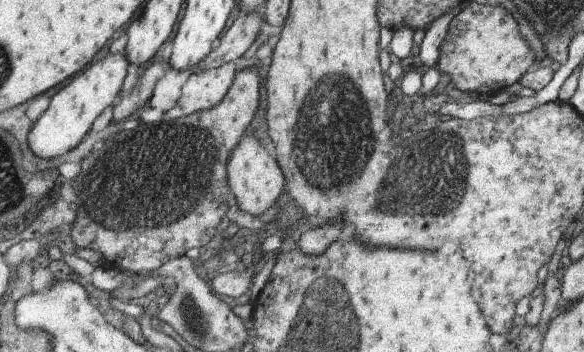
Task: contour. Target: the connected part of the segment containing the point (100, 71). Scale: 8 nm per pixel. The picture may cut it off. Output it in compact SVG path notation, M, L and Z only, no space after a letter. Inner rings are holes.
M126 51L120 54L108 52L102 60L87 68L86 72L81 72L78 78L74 78L62 92L52 98L50 108L35 123L29 138L32 150L36 154L40 152L44 158L56 158L86 143L86 136L96 124L94 121L108 106L115 106L120 100L121 92L128 85L128 72L130 60Z

